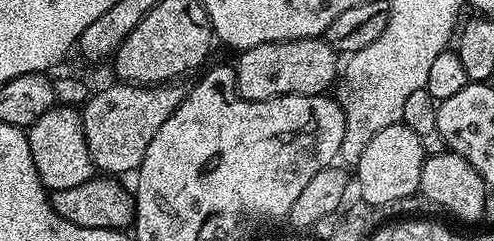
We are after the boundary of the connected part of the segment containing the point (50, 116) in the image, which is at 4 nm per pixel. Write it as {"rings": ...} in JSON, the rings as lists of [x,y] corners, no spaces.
{"rings":[[[55,106],[49,108],[26,132],[28,146],[32,150],[32,162],[40,174],[40,182],[50,192],[68,190],[72,186],[82,186],[95,175],[96,168],[91,163],[88,142],[82,125],[82,113],[78,108]]]}

